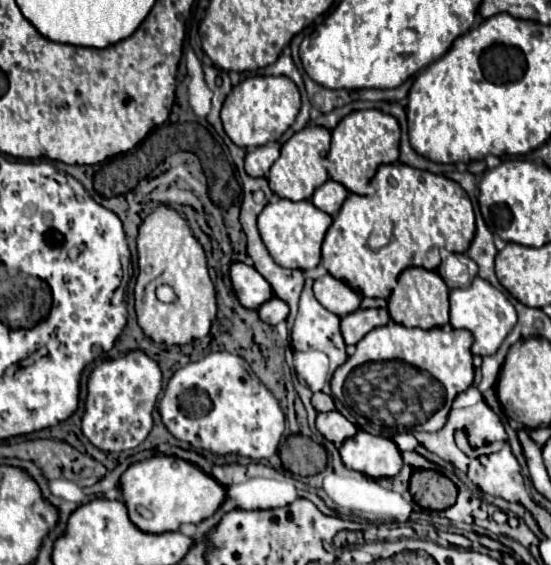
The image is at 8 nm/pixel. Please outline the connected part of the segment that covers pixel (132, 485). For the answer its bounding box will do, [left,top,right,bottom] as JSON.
[119,455,225,533]

